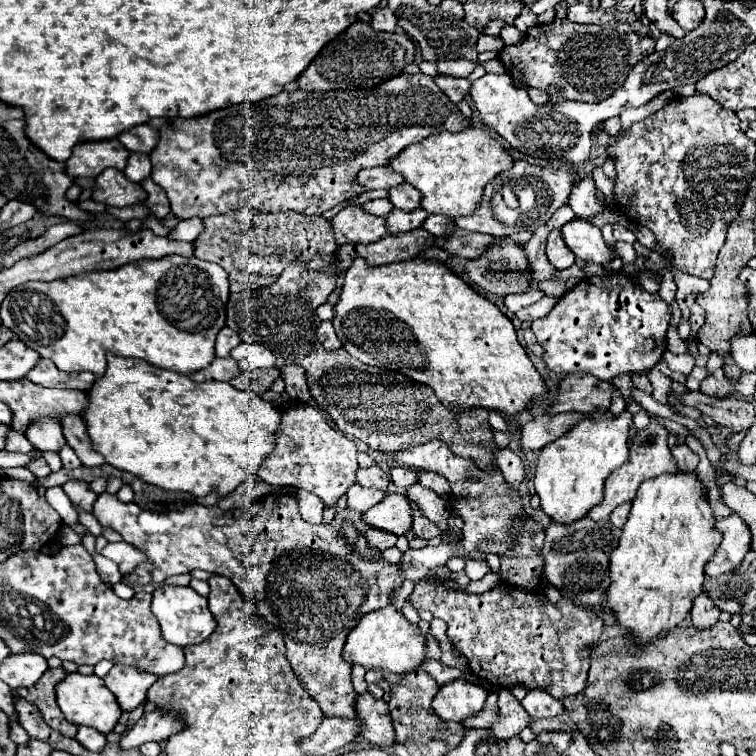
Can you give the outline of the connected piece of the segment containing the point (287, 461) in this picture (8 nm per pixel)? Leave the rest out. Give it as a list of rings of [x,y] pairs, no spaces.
[[[294,402],[282,410],[282,424],[272,456],[262,464],[258,476],[272,486],[294,486],[316,494],[324,502],[324,510],[336,506],[344,492],[356,482],[356,444],[342,432],[332,428],[328,416],[304,402]]]

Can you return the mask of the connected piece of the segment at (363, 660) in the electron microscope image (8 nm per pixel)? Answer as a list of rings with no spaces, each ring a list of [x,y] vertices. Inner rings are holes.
[[[386,606],[378,612],[370,612],[348,634],[344,644],[344,658],[352,664],[360,664],[366,670],[384,668],[394,674],[406,674],[416,670],[426,660],[426,636],[416,624],[410,624],[400,610]]]

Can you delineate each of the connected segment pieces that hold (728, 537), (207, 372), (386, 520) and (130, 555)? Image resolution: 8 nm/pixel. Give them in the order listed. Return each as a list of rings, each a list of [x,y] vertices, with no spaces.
[[[736,514],[718,520],[716,530],[722,532],[722,540],[704,568],[706,576],[720,576],[724,572],[732,572],[750,552],[750,530]]]
[[[216,358],[210,366],[190,374],[190,378],[196,382],[206,382],[206,380],[230,382],[232,378],[236,378],[240,374],[242,374],[242,370],[238,370],[238,364],[232,358]]]
[[[386,494],[382,502],[370,508],[370,512],[362,514],[362,520],[372,528],[380,528],[394,536],[402,536],[406,530],[412,528],[410,500],[400,494]]]
[[[126,542],[106,544],[106,546],[100,550],[100,554],[106,556],[106,558],[110,558],[112,562],[116,562],[122,574],[132,572],[140,562],[146,560],[146,556],[142,556],[144,552],[138,552],[134,546],[126,544]]]

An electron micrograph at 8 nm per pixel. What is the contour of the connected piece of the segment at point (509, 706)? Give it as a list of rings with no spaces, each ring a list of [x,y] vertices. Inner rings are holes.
[[[500,688],[500,716],[496,718],[496,722],[490,726],[490,730],[494,732],[494,736],[498,736],[500,740],[508,740],[516,734],[520,734],[528,722],[530,716],[528,712],[522,708],[522,704],[512,696],[512,692],[508,688]]]

